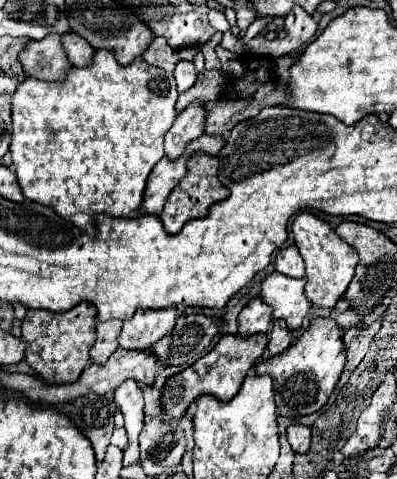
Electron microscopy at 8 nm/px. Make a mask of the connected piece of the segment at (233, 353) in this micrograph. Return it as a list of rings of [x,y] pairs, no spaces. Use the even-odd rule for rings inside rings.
[[[231,334],[221,336],[217,346],[209,354],[199,358],[195,364],[191,364],[183,372],[167,378],[163,392],[161,392],[161,410],[169,418],[179,420],[187,412],[191,402],[195,402],[203,394],[211,394],[211,396],[217,396],[221,402],[229,402],[239,392],[249,368],[253,368],[255,362],[261,358],[267,342],[269,342],[267,336],[263,334],[251,336],[251,338],[239,338]]]

